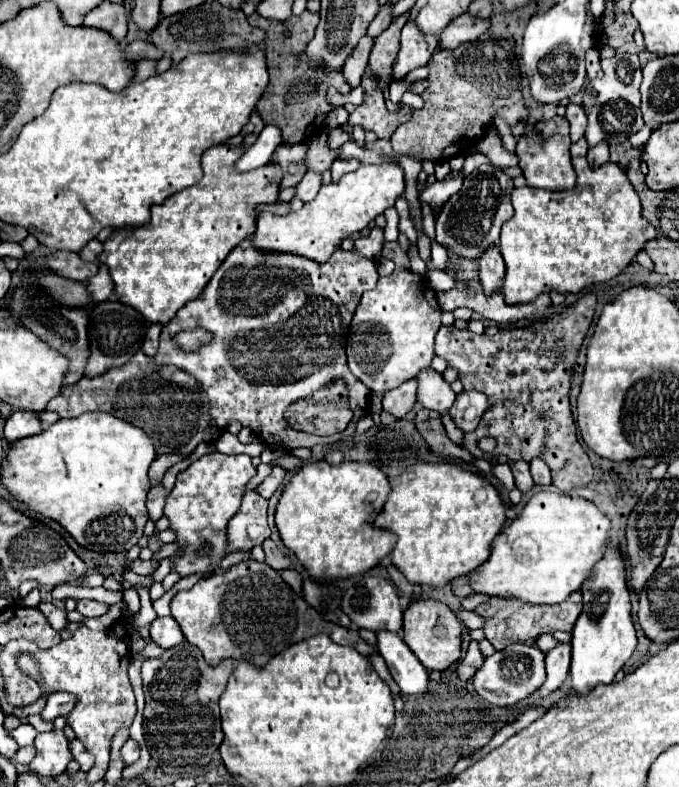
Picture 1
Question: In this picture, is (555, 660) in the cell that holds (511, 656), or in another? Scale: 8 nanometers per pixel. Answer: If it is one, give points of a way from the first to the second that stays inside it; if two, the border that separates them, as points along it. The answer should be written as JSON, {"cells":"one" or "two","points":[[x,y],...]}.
{"cells":"two","points":[[514,706],[522,702],[522,699],[528,698],[528,695],[532,695],[534,691],[537,691],[546,680],[545,655]]}

